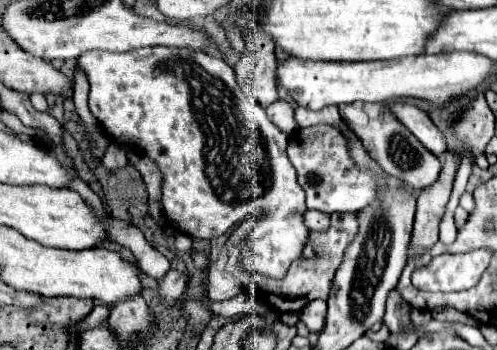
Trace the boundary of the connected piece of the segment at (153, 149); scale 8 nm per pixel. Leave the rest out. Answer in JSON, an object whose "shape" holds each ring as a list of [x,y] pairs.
{"shape":[[[150,47],[150,49],[134,49],[130,53],[110,53],[110,51],[90,51],[90,53],[82,53],[82,57],[76,59],[76,67],[74,71],[82,71],[90,83],[90,93],[88,93],[88,107],[94,115],[94,119],[98,121],[98,125],[102,127],[104,135],[108,137],[110,143],[124,147],[126,151],[134,151],[134,153],[142,153],[146,155],[150,161],[154,161],[162,173],[162,209],[164,209],[164,219],[168,223],[168,227],[172,227],[176,233],[186,233],[194,239],[214,239],[220,237],[222,233],[226,233],[232,223],[238,223],[244,219],[244,215],[252,215],[252,213],[260,213],[260,218],[254,229],[246,238],[246,245],[249,248],[241,256],[240,264],[243,269],[250,273],[260,273],[266,275],[270,279],[284,279],[286,271],[290,267],[290,263],[300,255],[306,239],[308,239],[308,229],[302,223],[302,213],[306,211],[304,205],[304,193],[300,189],[300,185],[296,183],[296,171],[288,161],[286,155],[286,145],[288,145],[288,135],[282,133],[278,127],[274,127],[268,117],[266,111],[260,107],[260,103],[256,99],[250,99],[242,93],[242,89],[238,89],[236,83],[236,73],[230,65],[224,63],[224,59],[208,55],[204,51],[192,51],[192,49],[174,49],[174,47]]]}

